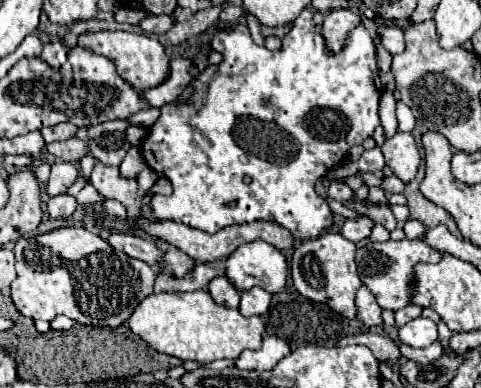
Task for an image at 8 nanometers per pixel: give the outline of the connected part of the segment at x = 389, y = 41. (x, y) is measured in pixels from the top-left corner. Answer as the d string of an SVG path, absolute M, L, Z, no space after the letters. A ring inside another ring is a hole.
M385 26L385 28L381 28L379 34L381 34L381 44L383 44L383 48L387 52L399 54L399 52L405 50L405 38L403 38L403 30L401 28Z

